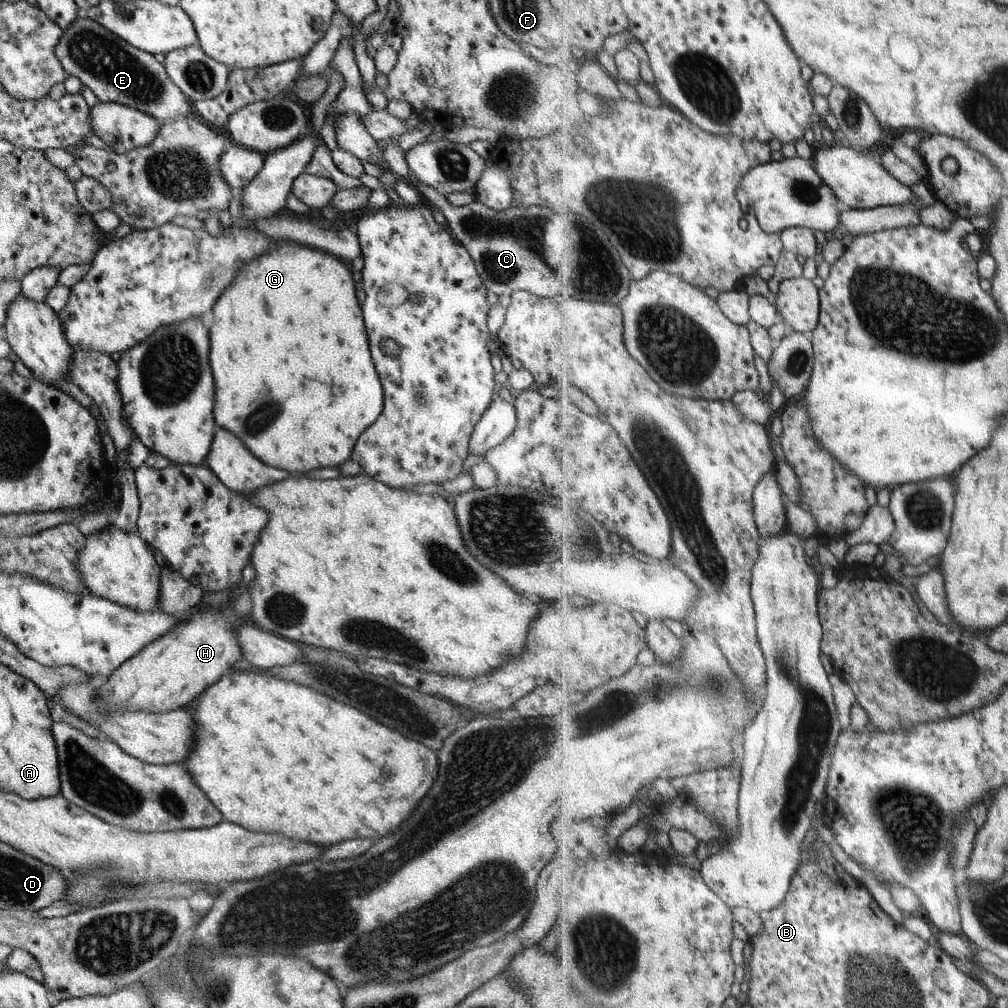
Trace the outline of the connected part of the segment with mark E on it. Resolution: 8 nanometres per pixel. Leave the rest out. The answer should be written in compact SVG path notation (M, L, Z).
M76 18L69 27L63 29L58 43L55 45L54 53L68 76L76 76L81 81L83 88L87 86L100 103L119 103L140 110L154 118L159 124L187 117L188 113L192 115L191 102L182 93L182 90L171 82L164 66L157 62L152 54L127 44L123 39L89 18Z

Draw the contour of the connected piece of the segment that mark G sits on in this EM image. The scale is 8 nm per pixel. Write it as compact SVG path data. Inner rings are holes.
M277 241L279 244L270 251L247 261L238 268L235 278L219 294L215 300L213 316L215 322L209 326L209 366L215 382L215 406L213 406L214 424L227 429L234 434L251 454L263 464L275 466L285 472L307 472L323 466L339 466L343 464L358 436L372 422L375 422L382 409L383 393L377 373L371 364L367 350L367 336L363 328L362 312L360 309L360 294L353 288L351 269L341 259L324 253L319 249L303 246L293 241Z

